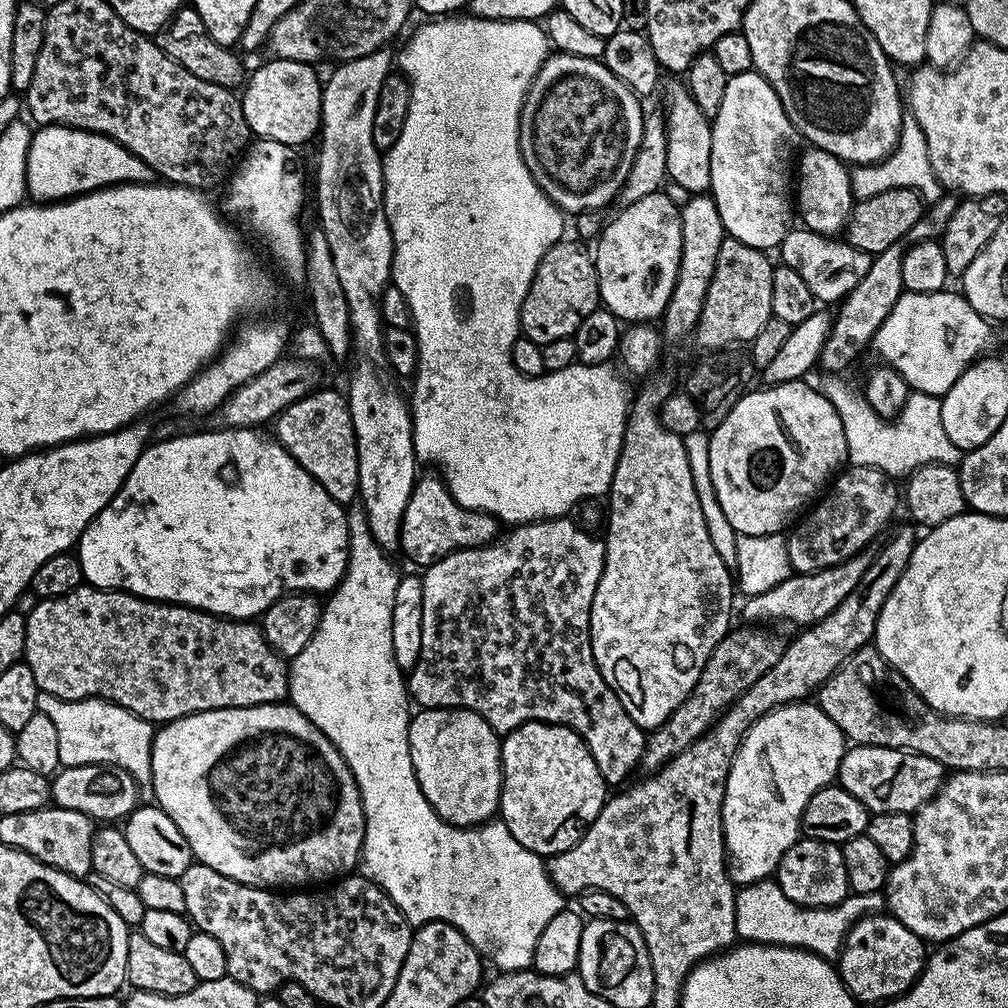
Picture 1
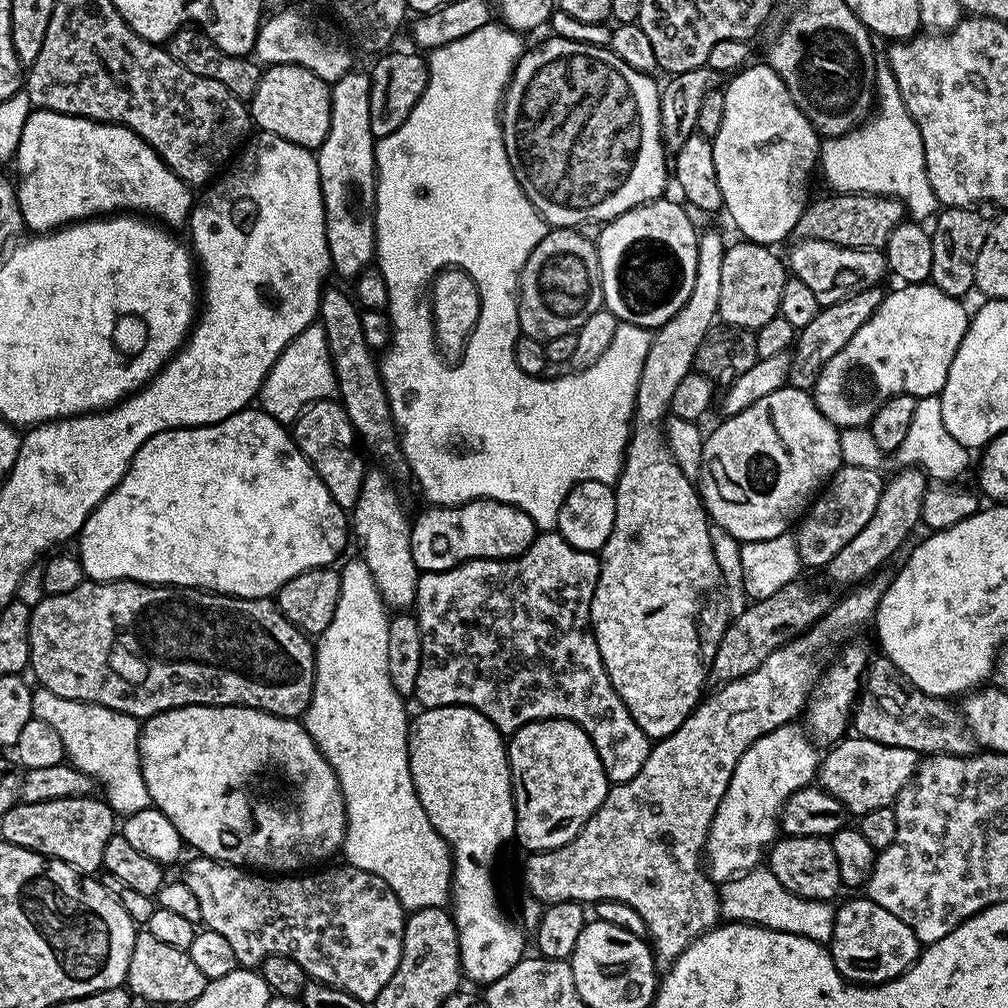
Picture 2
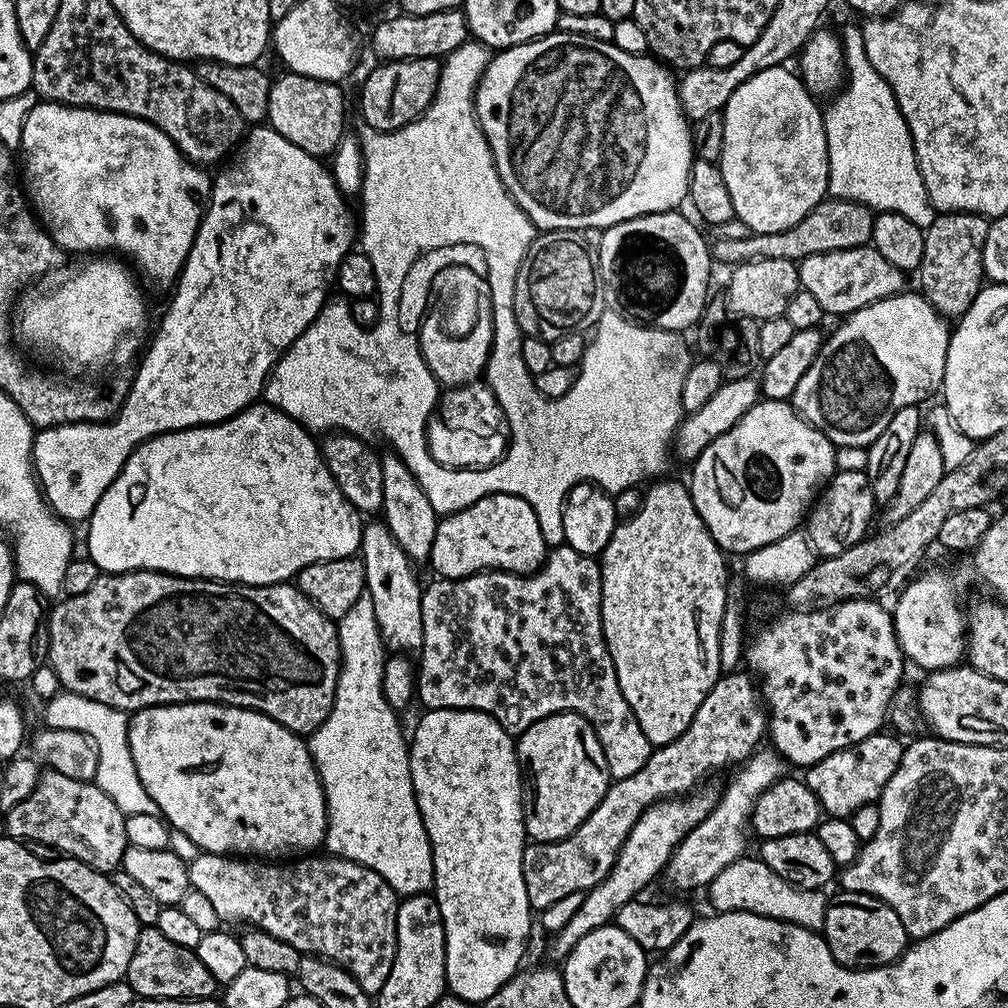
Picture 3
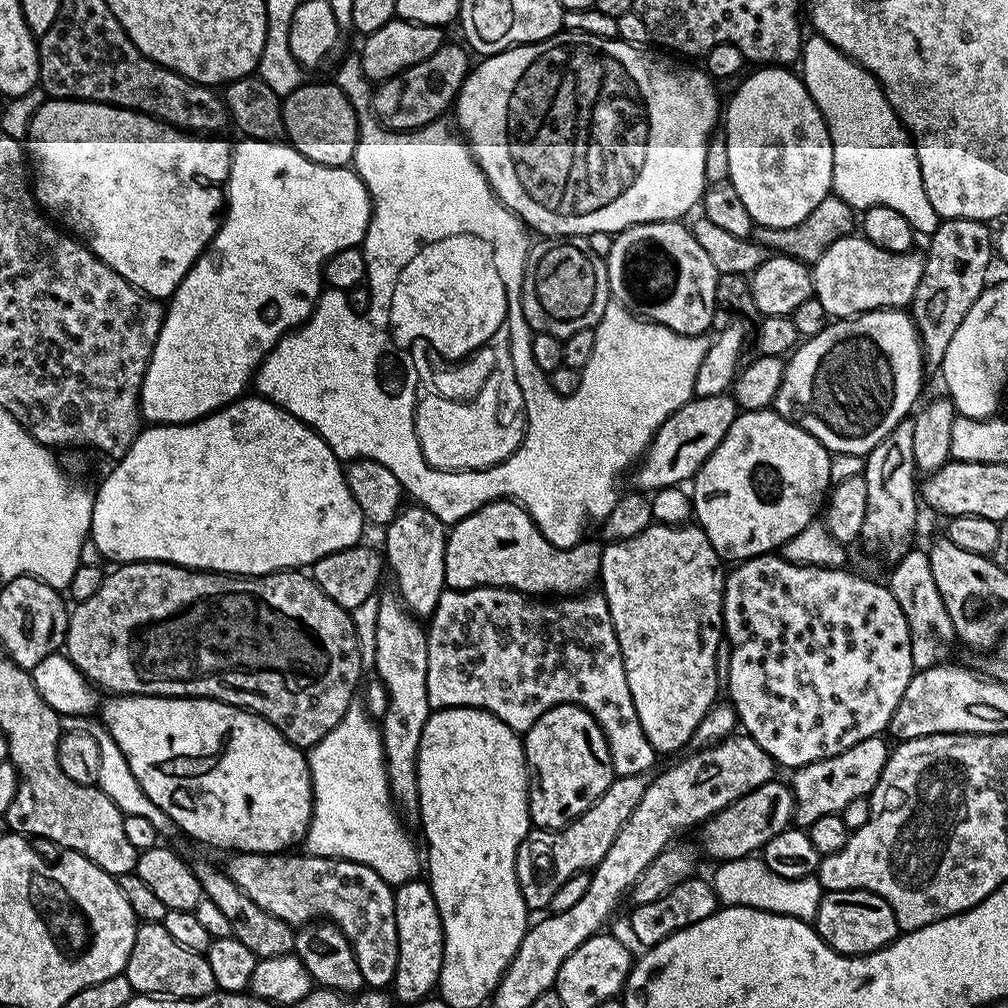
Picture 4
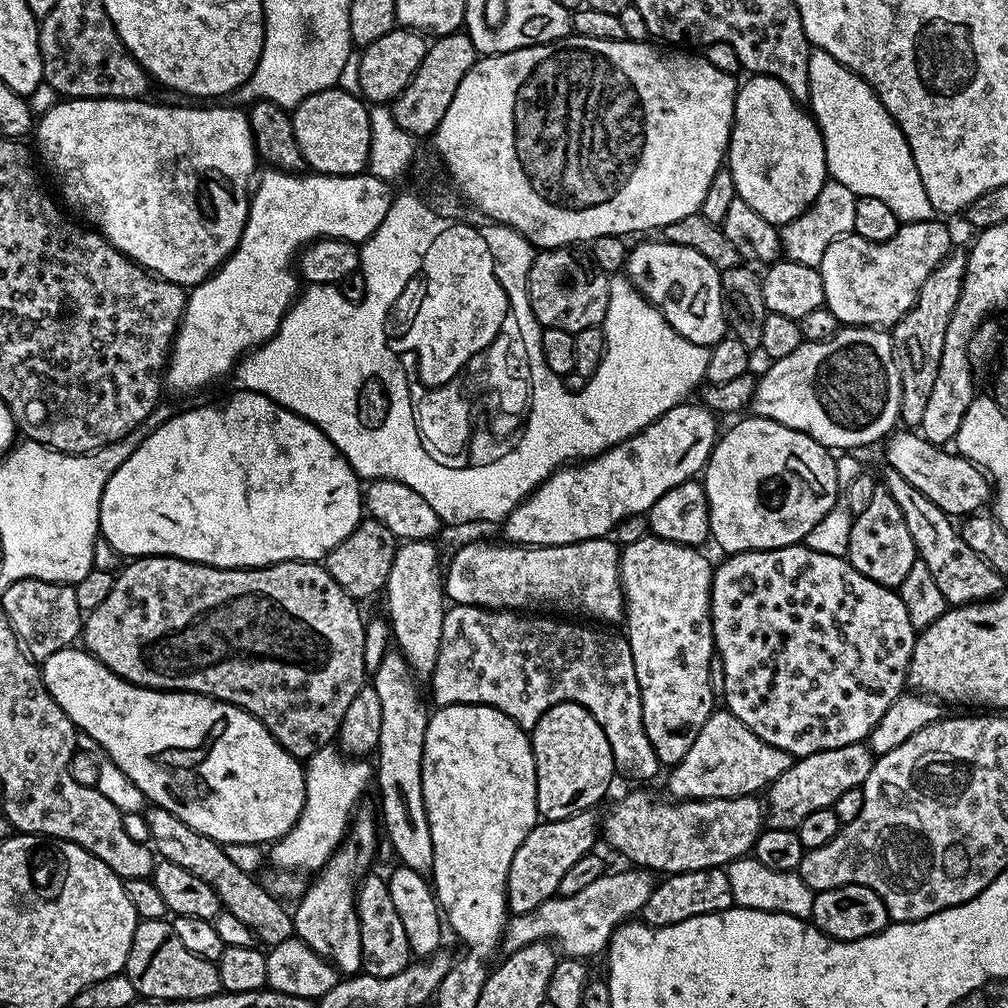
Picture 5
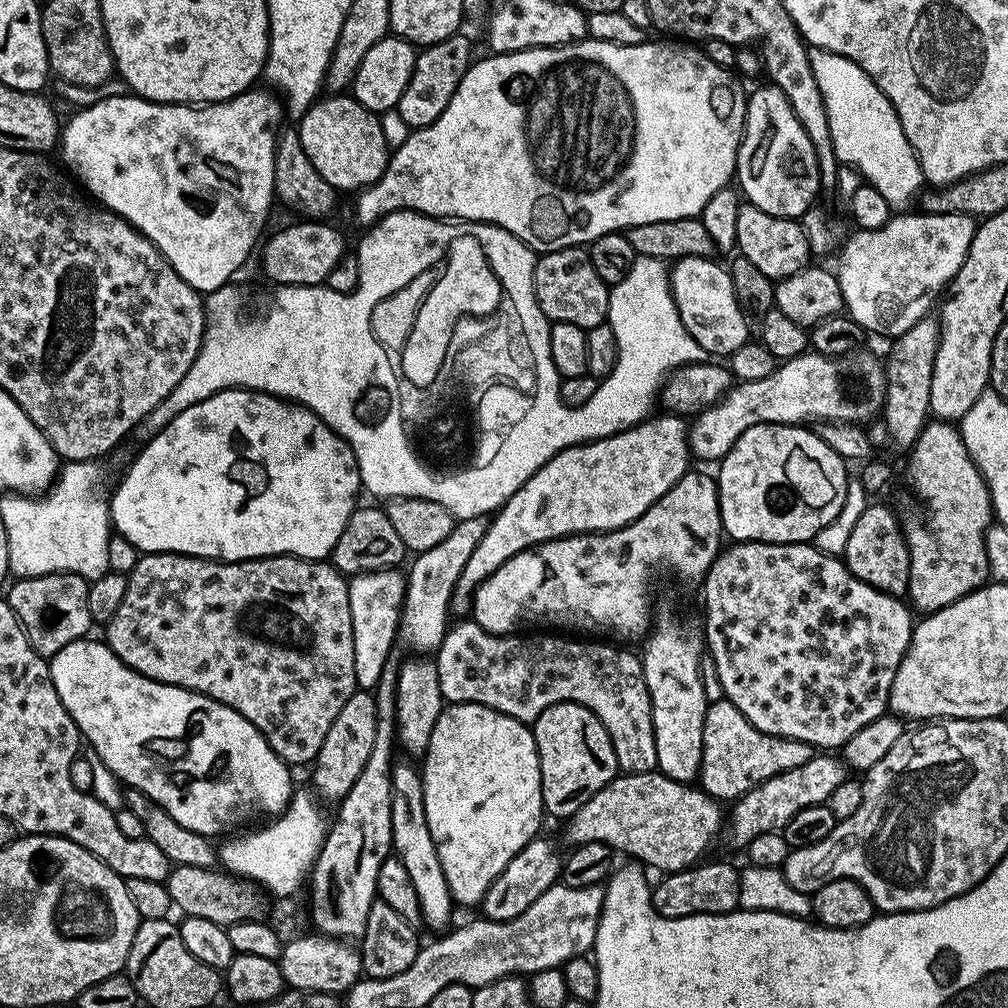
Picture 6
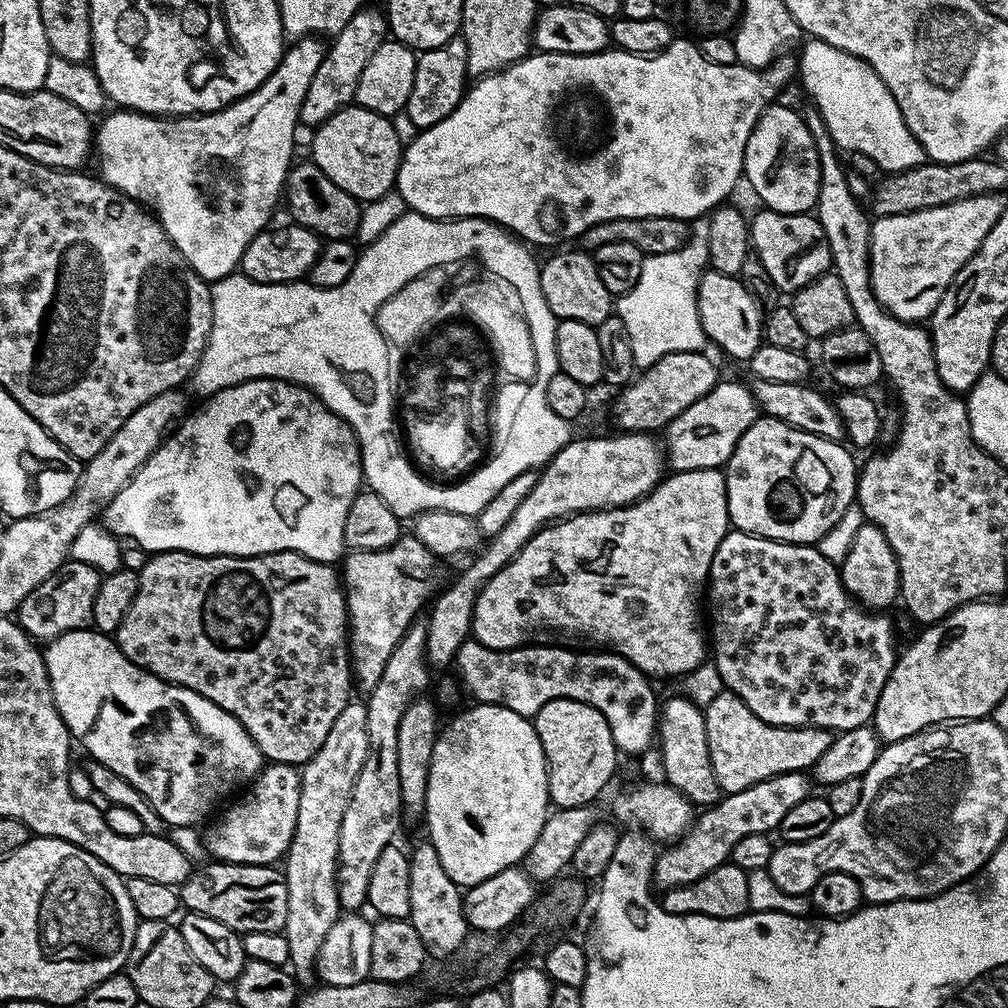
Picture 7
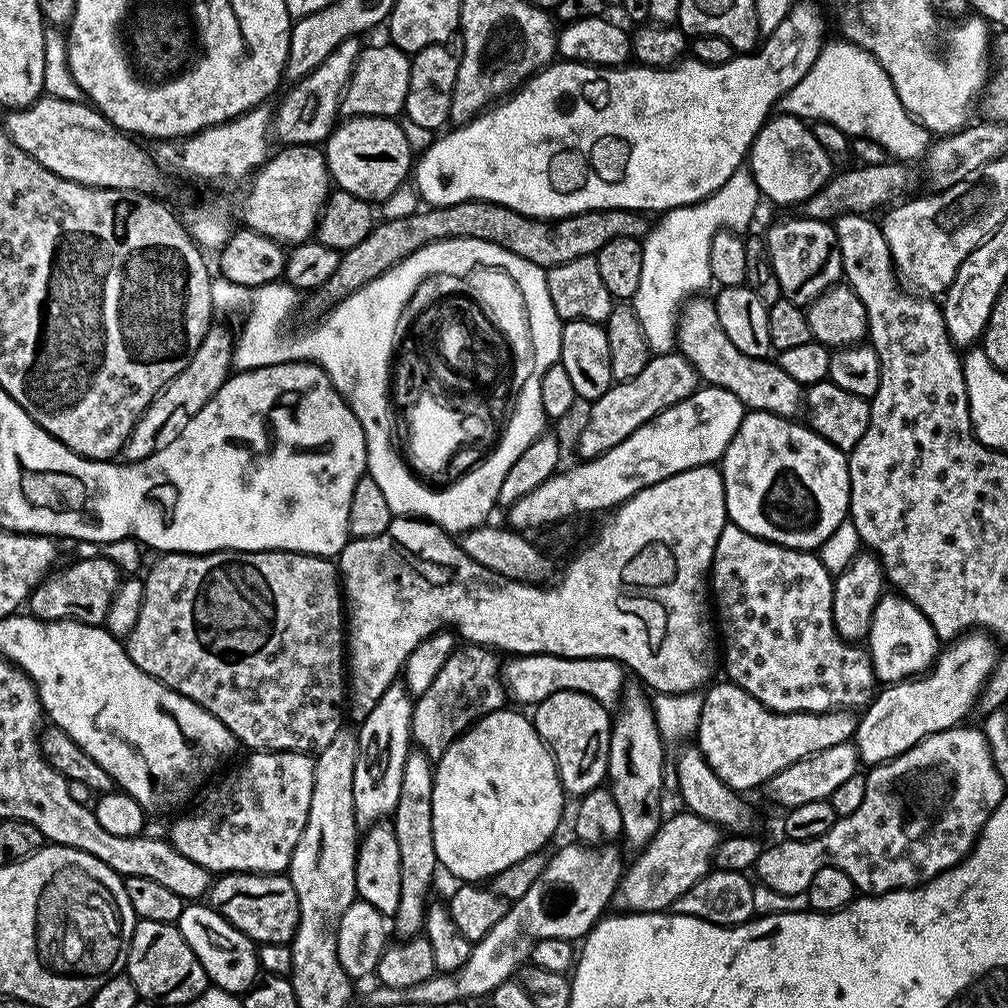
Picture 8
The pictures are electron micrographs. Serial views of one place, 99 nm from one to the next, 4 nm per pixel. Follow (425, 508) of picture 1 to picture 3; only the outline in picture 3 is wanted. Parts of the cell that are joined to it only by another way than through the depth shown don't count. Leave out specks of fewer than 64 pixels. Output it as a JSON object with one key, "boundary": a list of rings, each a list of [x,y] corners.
{"boundary":[[[495,492],[441,519],[434,534],[430,560],[440,564],[439,575],[446,580],[460,580],[486,571],[514,572],[527,577],[545,567],[549,551],[530,502],[521,496]]]}

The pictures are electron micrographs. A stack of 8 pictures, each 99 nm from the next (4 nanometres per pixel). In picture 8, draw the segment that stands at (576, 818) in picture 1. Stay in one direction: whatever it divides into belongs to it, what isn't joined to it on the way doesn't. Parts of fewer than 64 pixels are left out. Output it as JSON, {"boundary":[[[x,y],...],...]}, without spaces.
{"boundary":[[[562,690],[550,694],[541,704],[535,705],[530,719],[536,726],[536,733],[543,738],[552,751],[556,769],[565,793],[579,798],[590,790],[601,787],[608,774],[608,751],[612,720],[609,709],[594,698],[574,690]]]}

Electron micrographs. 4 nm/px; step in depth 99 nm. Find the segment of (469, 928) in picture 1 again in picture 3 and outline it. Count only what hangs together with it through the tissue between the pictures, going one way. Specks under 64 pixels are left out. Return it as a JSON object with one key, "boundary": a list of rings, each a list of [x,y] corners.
{"boundary":[[[367,594],[360,596],[356,605],[339,621],[338,627],[342,663],[334,706],[326,722],[322,722],[322,726],[318,726],[318,730],[306,740],[308,753],[316,763],[316,772],[324,787],[324,802],[327,805],[323,847],[331,855],[353,860],[382,874],[382,878],[386,878],[388,885],[396,891],[397,897],[428,892],[432,888],[432,847],[412,789],[412,775],[408,769],[409,745],[405,733],[404,736],[400,733],[400,724],[396,721],[397,709],[391,708],[383,696],[386,649],[380,641],[372,599]]]}

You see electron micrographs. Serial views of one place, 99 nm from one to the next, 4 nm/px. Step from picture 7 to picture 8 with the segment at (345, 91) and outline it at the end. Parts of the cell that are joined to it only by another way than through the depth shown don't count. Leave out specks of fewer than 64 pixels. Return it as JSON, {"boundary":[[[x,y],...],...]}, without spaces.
{"boundary":[[[357,37],[346,38],[330,53],[317,68],[291,85],[292,89],[284,96],[280,105],[275,105],[274,119],[271,131],[281,140],[281,145],[295,146],[307,144],[309,146],[323,145],[338,123],[341,115],[340,102],[344,99],[344,92],[352,80],[354,66],[358,62],[362,51],[361,41]]]}

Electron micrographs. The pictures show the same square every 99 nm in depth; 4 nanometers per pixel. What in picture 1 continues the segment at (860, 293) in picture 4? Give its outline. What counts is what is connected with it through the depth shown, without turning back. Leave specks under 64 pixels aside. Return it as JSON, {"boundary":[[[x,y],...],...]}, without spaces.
{"boundary":[[[793,226],[788,229],[786,238],[778,249],[779,259],[786,266],[790,266],[790,270],[798,270],[798,274],[802,274],[806,286],[810,286],[810,294],[814,294],[820,302],[834,299],[836,292],[847,293],[860,281],[860,277],[866,274],[866,270],[872,264],[872,256],[869,253],[851,246],[844,246],[836,256],[836,242],[833,237],[811,232],[809,228]]]}

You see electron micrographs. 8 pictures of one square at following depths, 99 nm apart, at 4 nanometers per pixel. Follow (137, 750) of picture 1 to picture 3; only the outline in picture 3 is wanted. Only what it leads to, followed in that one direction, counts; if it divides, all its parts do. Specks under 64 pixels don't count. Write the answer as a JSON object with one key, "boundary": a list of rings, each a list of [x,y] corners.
{"boundary":[[[63,691],[52,697],[43,705],[44,720],[49,729],[78,730],[86,734],[93,742],[98,752],[98,770],[96,771],[97,784],[101,790],[124,812],[125,817],[134,814],[157,815],[158,809],[154,798],[146,794],[146,786],[136,773],[134,758],[128,746],[128,721],[125,713],[119,708],[111,708],[97,700],[80,696],[77,692]]]}

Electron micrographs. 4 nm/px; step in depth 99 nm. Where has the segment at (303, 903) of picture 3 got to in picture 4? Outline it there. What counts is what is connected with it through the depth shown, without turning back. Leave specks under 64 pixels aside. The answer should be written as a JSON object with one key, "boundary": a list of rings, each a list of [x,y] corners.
{"boundary":[[[241,852],[229,855],[226,871],[238,887],[251,900],[258,902],[266,914],[274,914],[282,922],[293,926],[303,926],[323,918],[342,930],[356,955],[358,970],[362,970],[365,985],[372,990],[384,990],[396,977],[398,966],[398,926],[394,918],[393,885],[387,884],[370,866],[353,860],[337,860],[330,856],[292,856],[283,852]]]}

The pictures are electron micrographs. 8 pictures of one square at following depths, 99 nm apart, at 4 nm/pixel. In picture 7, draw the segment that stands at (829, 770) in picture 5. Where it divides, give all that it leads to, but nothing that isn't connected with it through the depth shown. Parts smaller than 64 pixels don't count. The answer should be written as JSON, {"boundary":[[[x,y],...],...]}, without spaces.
{"boundary":[[[787,772],[781,776],[771,776],[754,786],[746,786],[741,792],[727,793],[719,802],[705,807],[704,812],[695,817],[692,827],[667,846],[659,849],[656,862],[652,866],[650,880],[660,890],[686,886],[698,882],[702,874],[710,874],[718,866],[729,863],[734,846],[750,834],[772,834],[786,818],[786,813],[798,802],[810,795],[810,780],[804,772]]]}

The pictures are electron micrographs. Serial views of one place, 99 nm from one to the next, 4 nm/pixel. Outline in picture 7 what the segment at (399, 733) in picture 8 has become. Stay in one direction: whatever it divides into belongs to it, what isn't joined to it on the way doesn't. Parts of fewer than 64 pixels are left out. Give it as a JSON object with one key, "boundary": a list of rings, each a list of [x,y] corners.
{"boundary":[[[413,622],[398,642],[394,654],[386,658],[386,670],[382,670],[382,678],[378,678],[378,686],[374,686],[374,690],[366,696],[368,707],[366,733],[369,735],[369,753],[366,754],[366,762],[363,763],[361,773],[354,782],[349,805],[341,822],[341,833],[338,835],[339,864],[336,886],[341,909],[360,910],[365,907],[374,862],[378,860],[378,854],[397,839],[396,831],[400,828],[400,820],[402,821],[402,805],[398,790],[398,724],[402,722],[402,713],[406,710],[406,706],[410,706],[410,702],[423,693],[420,691],[428,684],[428,672],[430,673],[430,665],[426,654],[426,627],[423,623]]]}

